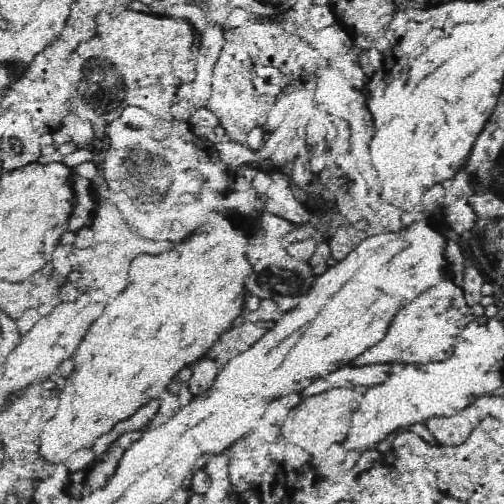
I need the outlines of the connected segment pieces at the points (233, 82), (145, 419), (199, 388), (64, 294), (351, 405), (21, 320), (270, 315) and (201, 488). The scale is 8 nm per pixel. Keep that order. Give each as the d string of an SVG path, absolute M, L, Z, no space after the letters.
M226 31L226 43L220 51L216 69L214 69L214 93L212 99L206 103L206 107L218 117L220 127L226 131L226 135L236 143L246 143L246 135L254 127L262 127L266 121L266 97L256 91L252 85L254 75L254 63L250 63L250 57L246 55L244 47L240 45L234 31Z
M152 399L146 405L142 405L130 419L126 419L124 423L120 423L122 431L132 431L132 429L142 429L144 425L150 423L150 419L156 415L156 411L160 409L162 401L160 399Z
M202 357L200 361L196 361L194 375L190 379L192 393L198 395L198 393L204 393L206 389L210 389L212 383L214 383L214 379L216 379L216 375L218 375L218 365L212 359Z
M68 281L60 285L60 293L58 293L58 299L60 299L60 301L74 301L78 295L80 295L78 285L72 285L72 283L68 283Z
M338 387L320 395L304 397L298 407L294 407L282 423L282 435L288 443L302 447L310 455L322 455L332 443L342 443L346 431L350 429L350 415L356 411L360 395L354 389Z
M34 309L24 311L18 319L16 319L16 329L20 335L26 335L26 331L30 331L30 327L34 327L34 323L38 321L38 315Z
M264 299L258 309L258 317L260 317L260 321L278 321L282 317L282 311L274 301Z
M198 471L198 473L192 477L192 493L198 493L198 495L206 493L206 489L208 489L208 483L210 483L208 475L206 475L204 471Z

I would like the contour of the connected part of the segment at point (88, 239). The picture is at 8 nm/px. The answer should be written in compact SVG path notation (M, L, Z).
M84 225L82 229L78 229L78 231L76 231L76 241L74 241L74 245L76 245L76 247L86 249L86 247L90 247L90 245L92 245L92 237L94 237L92 229Z

